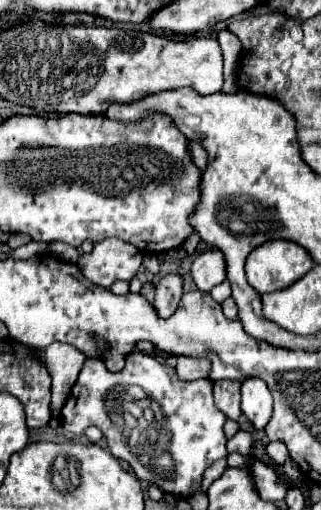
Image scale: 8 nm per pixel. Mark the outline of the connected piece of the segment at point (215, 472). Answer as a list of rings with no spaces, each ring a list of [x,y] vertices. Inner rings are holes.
[[[221,458],[221,460],[217,460],[217,462],[213,462],[213,466],[203,474],[203,492],[205,492],[205,488],[215,480],[215,478],[219,478],[225,470],[225,464],[227,464],[227,458]]]

